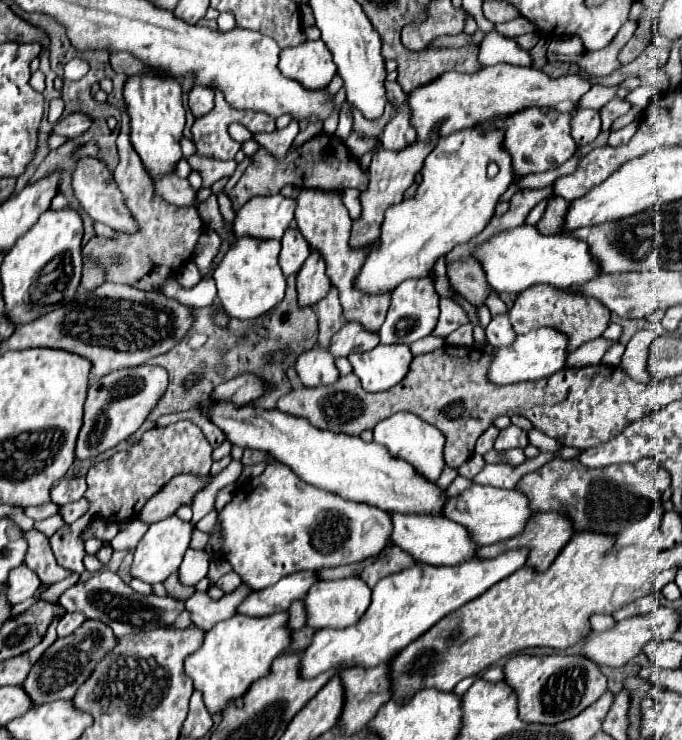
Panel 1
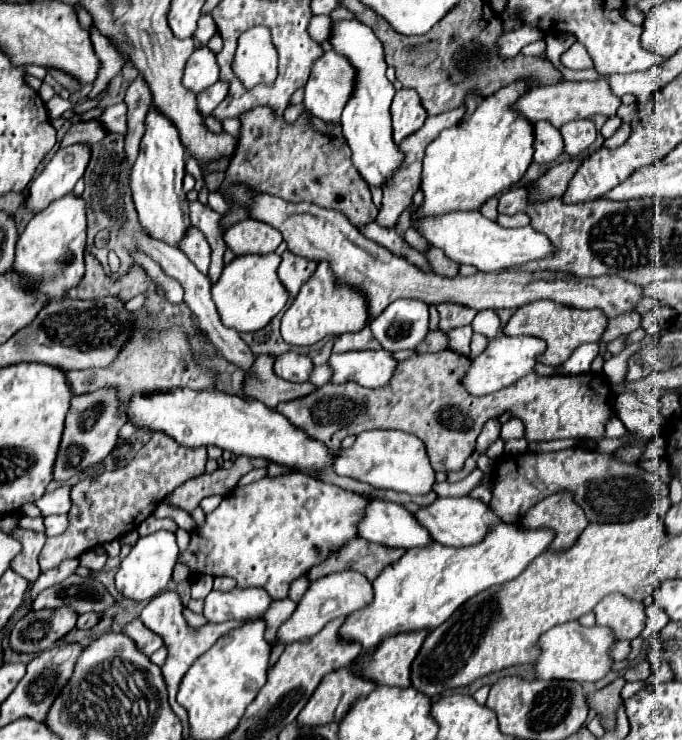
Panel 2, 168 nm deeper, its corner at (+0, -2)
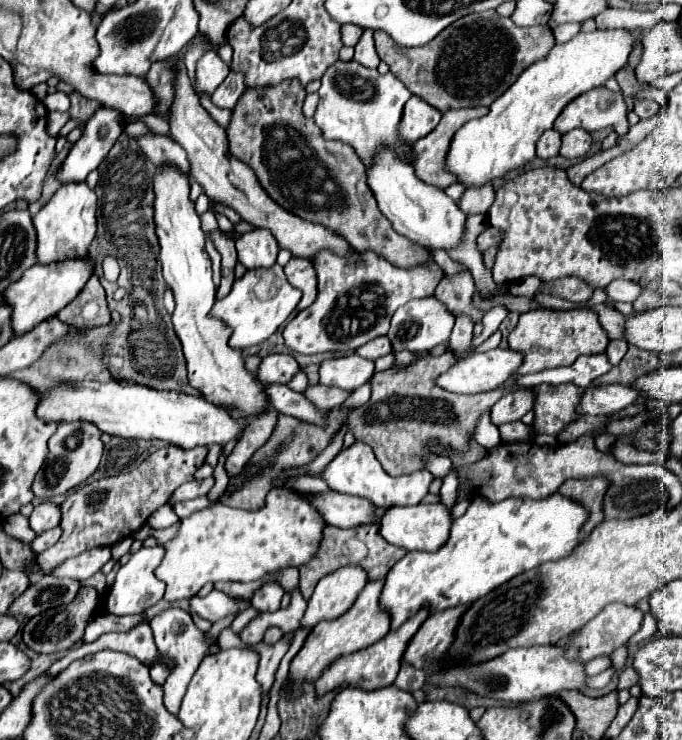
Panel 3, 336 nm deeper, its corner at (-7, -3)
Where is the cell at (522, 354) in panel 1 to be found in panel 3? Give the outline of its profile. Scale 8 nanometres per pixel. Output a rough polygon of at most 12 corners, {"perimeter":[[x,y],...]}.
{"perimeter":[[517,351],[471,353],[435,385],[451,393],[497,389],[521,365]]}

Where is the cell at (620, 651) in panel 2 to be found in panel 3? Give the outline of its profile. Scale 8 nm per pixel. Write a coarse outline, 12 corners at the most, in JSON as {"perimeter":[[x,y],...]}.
{"perimeter":[[609,657],[585,665],[585,675],[593,677],[609,667]]}

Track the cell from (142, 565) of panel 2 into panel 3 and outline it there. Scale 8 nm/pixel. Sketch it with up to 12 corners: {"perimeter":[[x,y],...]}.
{"perimeter":[[141,547],[117,571],[105,611],[143,613],[165,593],[165,549]]}

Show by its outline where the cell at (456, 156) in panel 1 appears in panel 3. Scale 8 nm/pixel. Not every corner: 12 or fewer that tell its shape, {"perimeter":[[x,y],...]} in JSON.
{"perimeter":[[643,29],[581,31],[457,131],[469,187],[535,157],[565,105],[629,63]]}

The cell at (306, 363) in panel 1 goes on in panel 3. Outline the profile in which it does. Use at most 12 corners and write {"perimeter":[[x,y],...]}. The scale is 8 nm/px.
{"perimeter":[[287,353],[267,355],[257,379],[265,385],[287,383],[299,371]]}

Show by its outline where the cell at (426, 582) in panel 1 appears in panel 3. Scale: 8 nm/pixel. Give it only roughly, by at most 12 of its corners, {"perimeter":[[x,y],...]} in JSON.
{"perimeter":[[565,495],[471,501],[439,551],[387,573],[391,629],[571,555]]}

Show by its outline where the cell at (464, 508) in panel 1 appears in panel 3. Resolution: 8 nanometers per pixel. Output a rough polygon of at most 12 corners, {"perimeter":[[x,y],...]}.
{"perimeter":[[445,505],[391,507],[379,533],[405,551],[449,539]]}

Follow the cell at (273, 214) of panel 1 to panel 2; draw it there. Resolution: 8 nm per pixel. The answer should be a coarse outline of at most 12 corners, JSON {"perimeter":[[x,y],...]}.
{"perimeter":[[246,218],[224,234],[236,254],[268,254],[282,234]]}

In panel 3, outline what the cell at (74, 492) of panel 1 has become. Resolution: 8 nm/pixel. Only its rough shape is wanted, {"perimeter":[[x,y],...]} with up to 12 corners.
{"perimeter":[[35,505],[29,527],[35,535],[59,525],[59,505]]}

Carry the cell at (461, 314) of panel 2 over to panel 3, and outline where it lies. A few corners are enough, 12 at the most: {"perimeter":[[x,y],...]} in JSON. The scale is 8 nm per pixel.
{"perimeter":[[471,273],[445,275],[435,297],[453,313],[477,323],[483,311],[471,305]]}

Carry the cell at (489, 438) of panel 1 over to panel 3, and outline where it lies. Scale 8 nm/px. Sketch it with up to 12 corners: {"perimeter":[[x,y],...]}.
{"perimeter":[[519,389],[491,407],[495,425],[519,421],[533,409],[535,393]]}

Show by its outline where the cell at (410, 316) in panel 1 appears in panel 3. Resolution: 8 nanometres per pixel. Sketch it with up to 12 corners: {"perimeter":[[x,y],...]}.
{"perimeter":[[435,297],[413,299],[391,319],[395,351],[447,343],[453,313]]}

